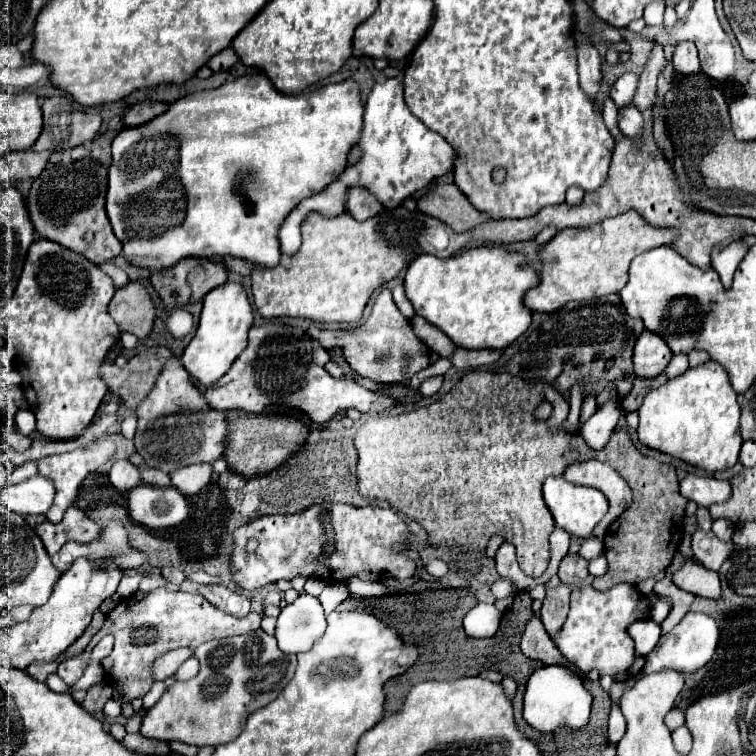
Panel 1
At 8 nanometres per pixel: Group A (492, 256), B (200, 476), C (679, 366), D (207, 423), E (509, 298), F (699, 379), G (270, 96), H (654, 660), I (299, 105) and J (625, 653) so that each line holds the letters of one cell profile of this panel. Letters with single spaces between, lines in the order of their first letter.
A E
B
C
D
F
G I
H
J

